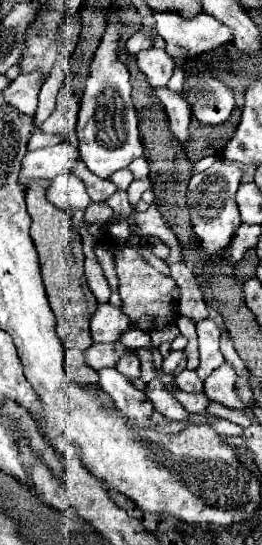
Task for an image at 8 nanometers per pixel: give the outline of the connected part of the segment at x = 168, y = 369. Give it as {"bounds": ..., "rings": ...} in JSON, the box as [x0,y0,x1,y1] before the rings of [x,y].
{"bounds":[164,350,184,374],"rings":[[[170,350],[168,356],[164,358],[164,372],[172,374],[172,370],[180,364],[180,360],[184,360],[184,350]]]}

